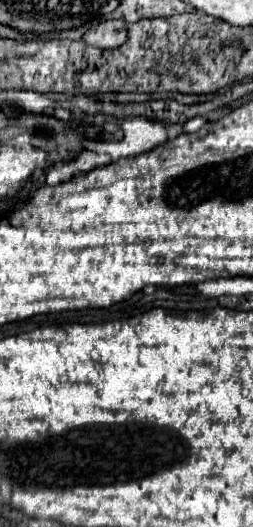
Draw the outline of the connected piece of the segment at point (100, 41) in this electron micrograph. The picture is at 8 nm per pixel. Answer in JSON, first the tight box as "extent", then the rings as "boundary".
{"extent":[84,20,128,50],"boundary":[[[124,20],[100,22],[96,28],[90,28],[84,34],[86,44],[92,44],[94,48],[102,48],[102,50],[122,46],[126,40],[128,40],[128,24]]]}

